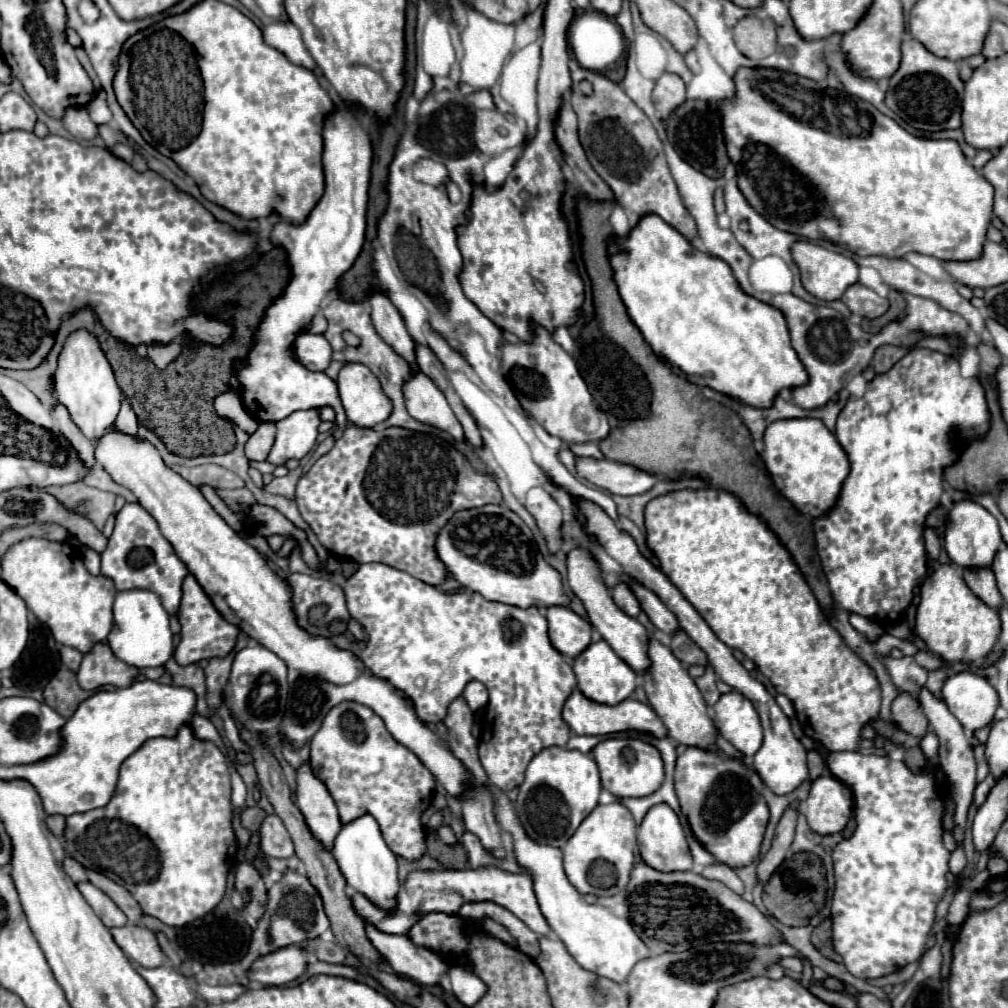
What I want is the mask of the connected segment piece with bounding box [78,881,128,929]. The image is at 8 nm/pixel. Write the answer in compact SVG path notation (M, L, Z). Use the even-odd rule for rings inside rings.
M90 881L78 883L78 889L80 889L84 899L90 903L90 907L96 911L96 915L102 919L102 923L108 929L112 929L112 927L124 927L128 923L128 919L120 911L120 907L106 893L102 893L98 887L94 887Z

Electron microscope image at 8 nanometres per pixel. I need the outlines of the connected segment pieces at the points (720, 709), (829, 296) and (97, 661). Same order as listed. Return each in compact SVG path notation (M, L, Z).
M730 691L714 705L714 721L720 735L730 741L746 759L762 745L760 717L754 705L738 691Z
M796 241L792 247L792 259L800 269L800 279L802 279L804 289L822 301L840 299L844 295L844 291L858 281L858 265L854 259L850 259L842 253L824 249L820 245L814 245L808 241Z
M100 643L88 655L84 655L76 679L84 691L96 691L102 685L114 685L118 689L128 687L136 681L138 675L138 667L126 665L114 657L108 645Z

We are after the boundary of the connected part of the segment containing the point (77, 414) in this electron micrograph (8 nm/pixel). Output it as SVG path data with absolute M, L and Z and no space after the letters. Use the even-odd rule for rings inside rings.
M76 329L66 337L66 343L58 355L58 369L54 373L54 389L58 395L58 401L66 405L70 411L74 423L82 429L82 433L94 443L110 425L114 425L118 409L120 409L120 397L122 391L114 379L112 367L100 349L100 343L96 335L92 335L88 329Z

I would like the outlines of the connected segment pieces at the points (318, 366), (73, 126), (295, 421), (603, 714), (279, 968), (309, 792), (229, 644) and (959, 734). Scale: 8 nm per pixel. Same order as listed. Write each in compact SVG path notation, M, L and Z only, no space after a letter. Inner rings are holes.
M302 333L296 339L296 357L310 371L324 371L332 361L332 347L322 335Z
M84 107L68 109L62 123L76 139L92 141L98 135L98 125L92 123L92 119L90 119L90 115L88 115L88 111Z
M294 411L286 419L276 423L276 443L268 455L268 461L282 465L286 459L302 459L316 443L320 425L320 411Z
M574 691L566 705L564 705L564 721L570 725L570 731L574 735L608 735L608 733L620 733L620 731L640 731L650 733L658 739L666 737L666 727L660 721L660 717L654 713L654 709L646 703L640 703L636 699L626 699L618 705L600 705L590 699L586 699L580 691Z
M304 947L278 949L278 953L270 953L266 957L260 957L258 961L254 961L248 971L248 977L252 983L260 983L260 985L284 985L284 983L290 983L290 981L298 979L300 975L304 975L306 965L308 965L308 951Z
M302 765L302 773L296 775L296 783L296 805L302 811L310 833L326 851L332 851L334 839L342 829L334 799L326 785L314 777L310 765Z
M188 573L184 583L182 583L182 601L178 609L178 621L182 625L180 631L180 643L174 651L174 659L178 665L192 665L198 663L200 659L212 659L212 657L224 657L232 651L236 637L238 637L238 627L230 625L218 609L214 609L210 597L204 593L204 589L198 585L198 581Z
M926 687L920 691L920 703L922 703L922 709L928 717L928 723L932 727L932 731L940 737L940 765L944 769L944 773L948 775L950 779L950 785L952 785L952 797L956 801L956 829L952 831L954 833L954 839L958 841L958 847L956 851L950 855L950 871L958 877L962 873L962 869L966 867L966 857L964 857L964 849L962 849L962 839L964 839L964 823L966 823L966 813L968 813L968 807L972 803L972 795L974 795L974 787L976 787L976 761L974 761L974 751L970 747L970 743L966 741L964 737L964 731L962 731L962 725L958 723L958 719L948 711L946 703L942 699L936 699Z

